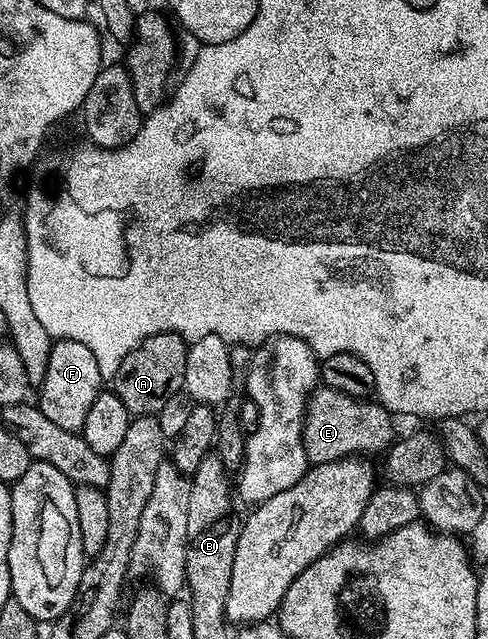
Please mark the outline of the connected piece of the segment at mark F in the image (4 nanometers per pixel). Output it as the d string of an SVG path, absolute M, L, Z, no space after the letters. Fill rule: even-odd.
M61 338L53 341L50 360L46 364L46 376L38 384L40 411L58 428L83 431L86 416L94 405L94 400L102 392L102 379L98 360L94 360L94 352L86 348L86 344L78 344L78 340Z

